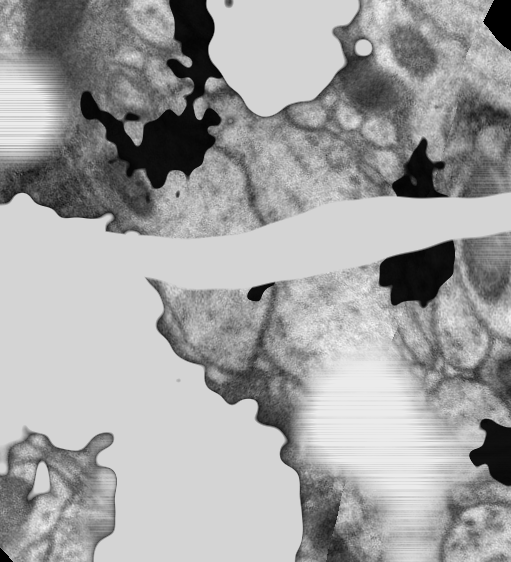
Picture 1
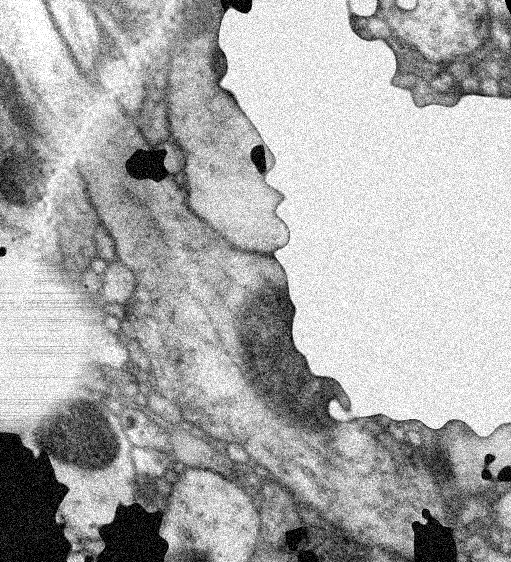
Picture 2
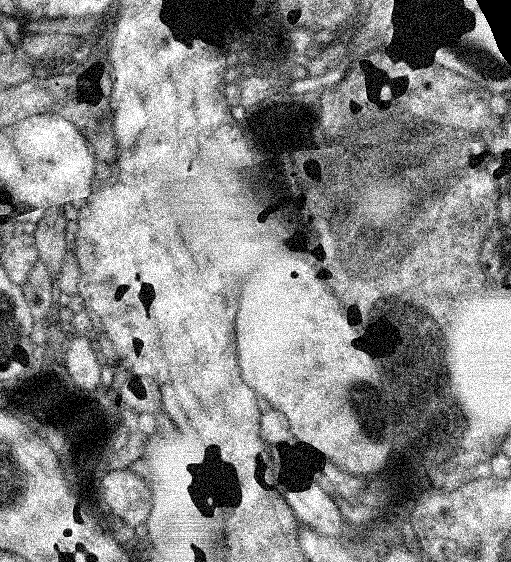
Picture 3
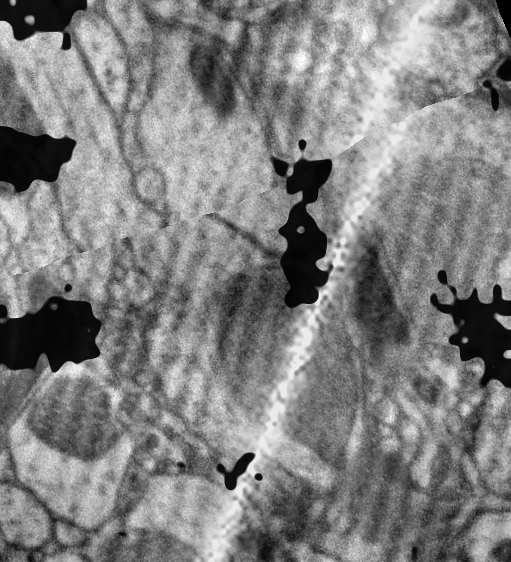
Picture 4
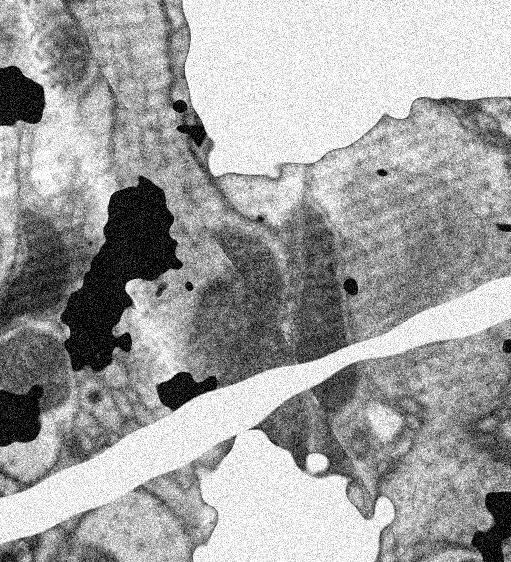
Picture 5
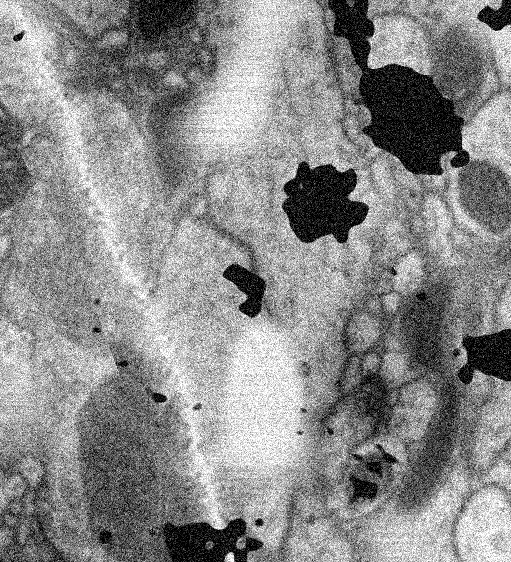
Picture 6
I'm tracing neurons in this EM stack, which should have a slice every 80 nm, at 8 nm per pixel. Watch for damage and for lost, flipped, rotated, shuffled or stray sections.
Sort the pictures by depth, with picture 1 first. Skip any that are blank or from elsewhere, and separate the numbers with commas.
1, 6, 3, 2, 5, 4

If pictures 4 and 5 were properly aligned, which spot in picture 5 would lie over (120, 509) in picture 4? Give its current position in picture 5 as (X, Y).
(53, 467)

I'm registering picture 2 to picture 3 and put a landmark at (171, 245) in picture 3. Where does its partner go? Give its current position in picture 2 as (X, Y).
(254, 345)

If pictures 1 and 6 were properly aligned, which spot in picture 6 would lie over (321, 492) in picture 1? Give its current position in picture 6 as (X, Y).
(175, 39)

